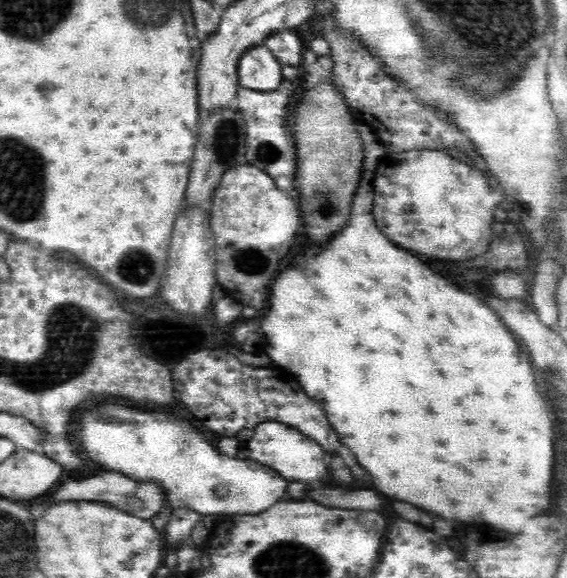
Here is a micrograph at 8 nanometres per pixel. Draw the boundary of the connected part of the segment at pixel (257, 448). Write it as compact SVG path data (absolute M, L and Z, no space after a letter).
M271 420L254 427L253 435L243 441L242 455L248 462L272 468L288 481L297 480L318 484L326 480L326 474L330 470L328 463L322 458L322 456L327 456L326 452L315 440L303 435L294 427L282 422L271 422Z

